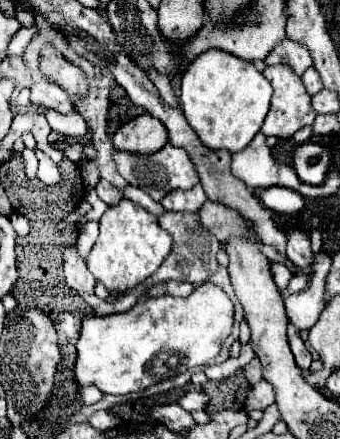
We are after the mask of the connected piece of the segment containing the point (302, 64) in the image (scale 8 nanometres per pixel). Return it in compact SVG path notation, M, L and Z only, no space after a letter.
M286 39L284 43L280 41L274 51L270 51L270 55L264 61L266 65L278 65L278 63L286 63L290 65L298 75L302 75L310 65L310 51L306 51L306 47L302 47L302 43L294 43L290 39Z

